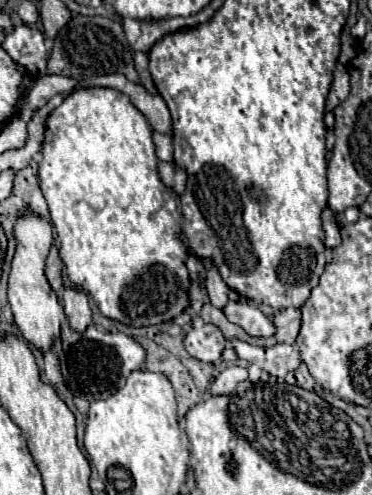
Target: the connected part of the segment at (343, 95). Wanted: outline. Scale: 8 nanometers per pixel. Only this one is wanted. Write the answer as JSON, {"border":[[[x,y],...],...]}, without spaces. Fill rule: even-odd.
{"border":[[[337,65],[333,73],[333,85],[327,97],[327,111],[333,111],[337,105],[341,105],[347,99],[349,93],[349,73],[345,71],[343,65]]]}

